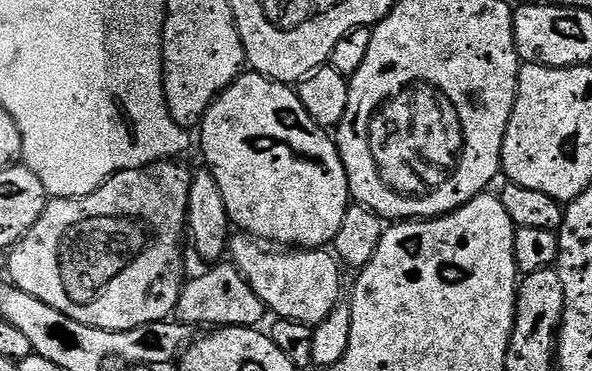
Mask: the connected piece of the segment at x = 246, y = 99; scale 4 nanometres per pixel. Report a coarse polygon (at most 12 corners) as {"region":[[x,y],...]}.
{"region":[[243,71],[202,116],[235,229],[333,245],[352,203],[335,137]]}

